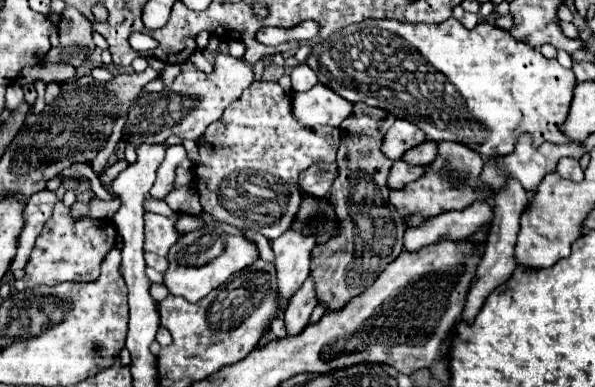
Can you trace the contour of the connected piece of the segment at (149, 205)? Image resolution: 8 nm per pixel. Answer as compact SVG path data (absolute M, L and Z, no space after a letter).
M153 198L146 199L144 202L144 209L146 212L152 212L164 216L183 216L183 214L173 211L171 208L169 208L164 200L157 200Z

